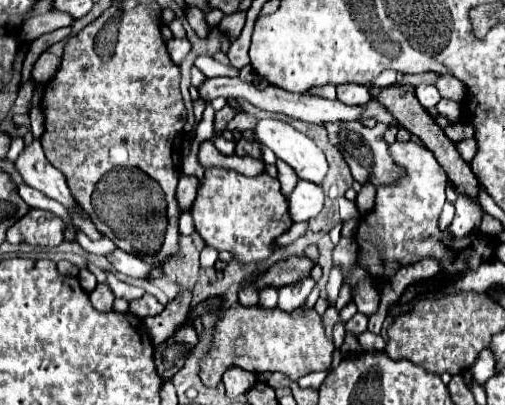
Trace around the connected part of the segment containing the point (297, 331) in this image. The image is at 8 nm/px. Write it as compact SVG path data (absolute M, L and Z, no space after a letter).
M234 303L230 309L224 309L214 323L212 347L200 361L200 379L206 387L218 387L224 371L240 367L252 373L280 371L292 381L298 381L312 371L328 371L332 365L332 353L334 343L326 337L322 317L314 309L298 307L288 313L278 307L266 309L262 305L244 307Z

